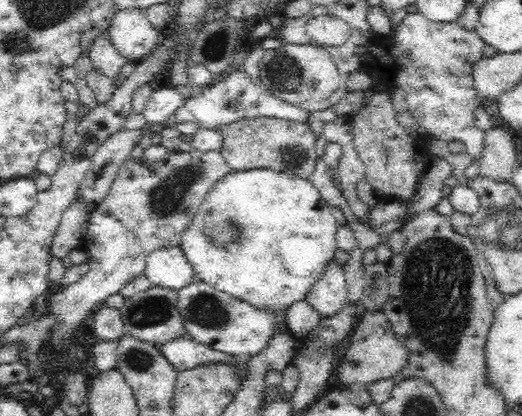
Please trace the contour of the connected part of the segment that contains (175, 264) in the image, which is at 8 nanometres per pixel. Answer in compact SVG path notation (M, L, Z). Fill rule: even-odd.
M180 246L161 247L146 258L144 273L152 287L181 290L196 280L193 265Z

